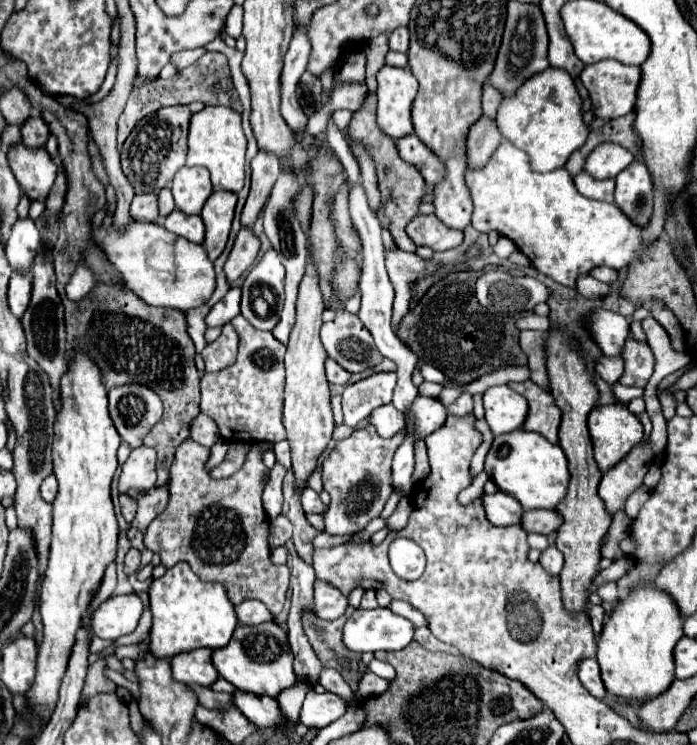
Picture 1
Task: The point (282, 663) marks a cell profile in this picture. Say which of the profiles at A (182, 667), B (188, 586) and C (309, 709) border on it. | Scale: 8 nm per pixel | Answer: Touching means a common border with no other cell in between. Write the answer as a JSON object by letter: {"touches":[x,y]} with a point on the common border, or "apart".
{"A":{"touches":[213,664]},"B":{"touches":[229,639]},"C":"apart"}

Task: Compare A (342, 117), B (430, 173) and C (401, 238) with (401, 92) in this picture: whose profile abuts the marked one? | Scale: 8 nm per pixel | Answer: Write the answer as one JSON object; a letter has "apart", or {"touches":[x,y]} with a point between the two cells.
{"A":"apart","B":{"touches":[404,136]},"C":{"touches":[377,125]}}

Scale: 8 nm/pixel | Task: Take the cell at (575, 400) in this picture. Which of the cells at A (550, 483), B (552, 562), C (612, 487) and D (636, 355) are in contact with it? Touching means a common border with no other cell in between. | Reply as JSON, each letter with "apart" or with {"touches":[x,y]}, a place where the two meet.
{"A":{"touches":[569,472]},"B":{"touches":[562,557]},"C":{"touches":[601,499]},"D":"apart"}

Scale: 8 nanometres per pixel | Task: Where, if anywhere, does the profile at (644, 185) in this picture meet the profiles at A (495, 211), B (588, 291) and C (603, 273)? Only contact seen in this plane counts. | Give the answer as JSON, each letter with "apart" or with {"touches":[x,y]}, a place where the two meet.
{"A":{"touches":[626,216]},"B":"apart","C":"apart"}

